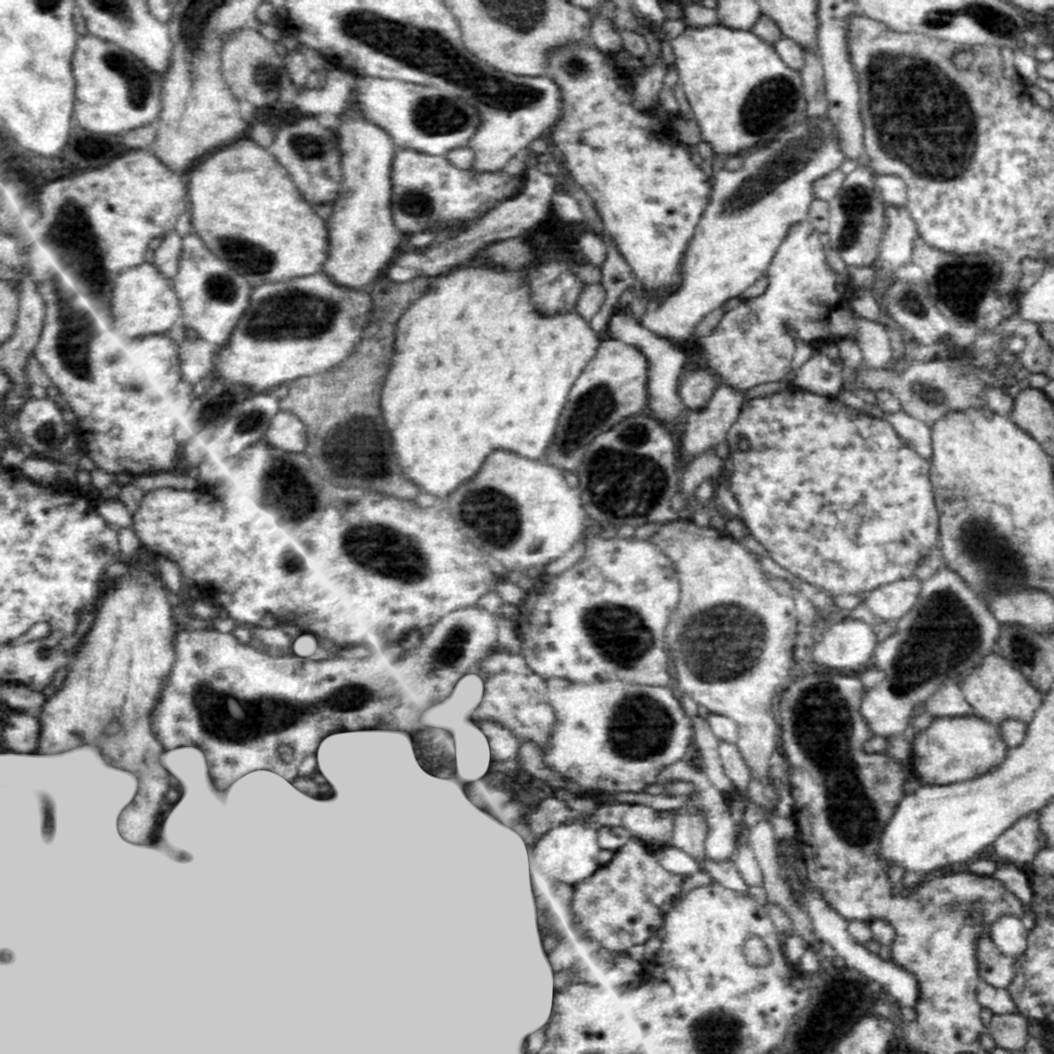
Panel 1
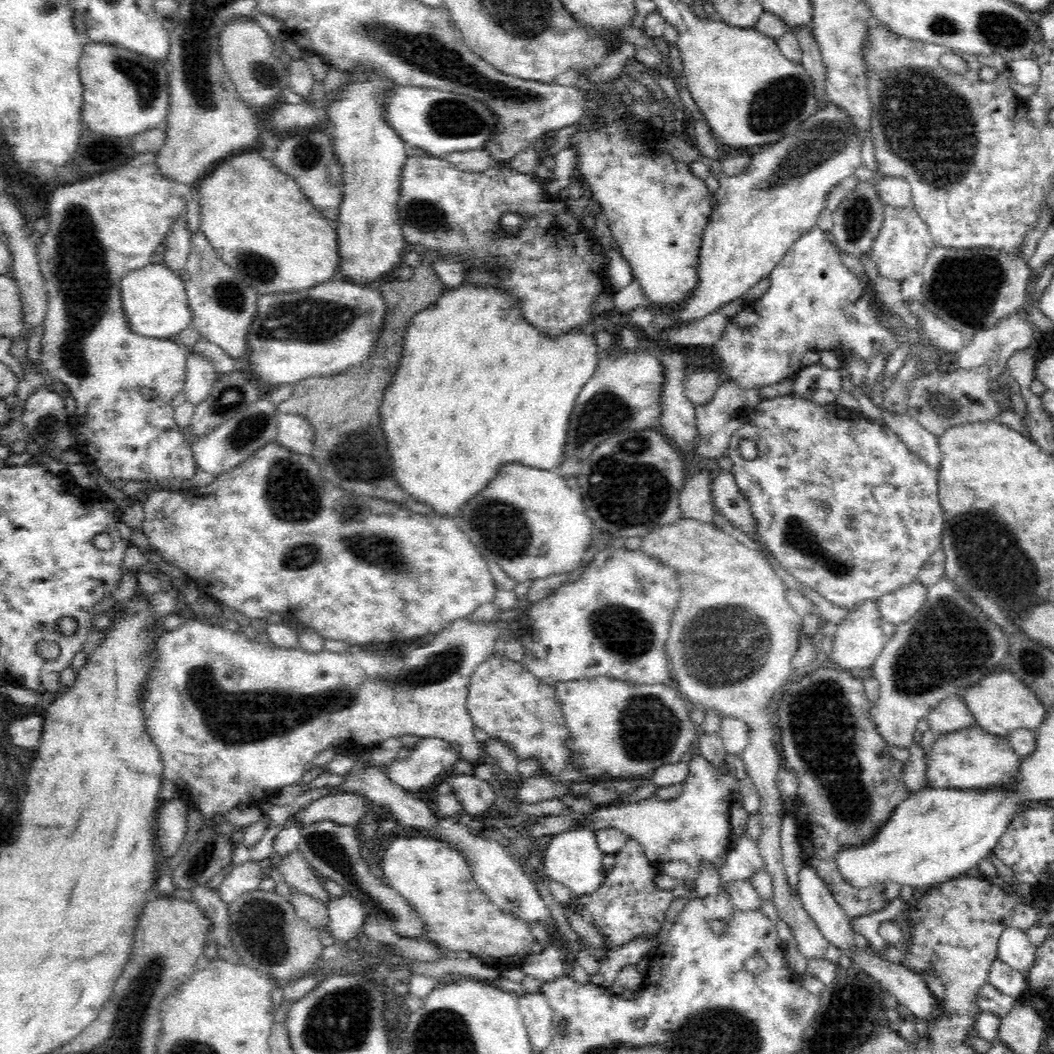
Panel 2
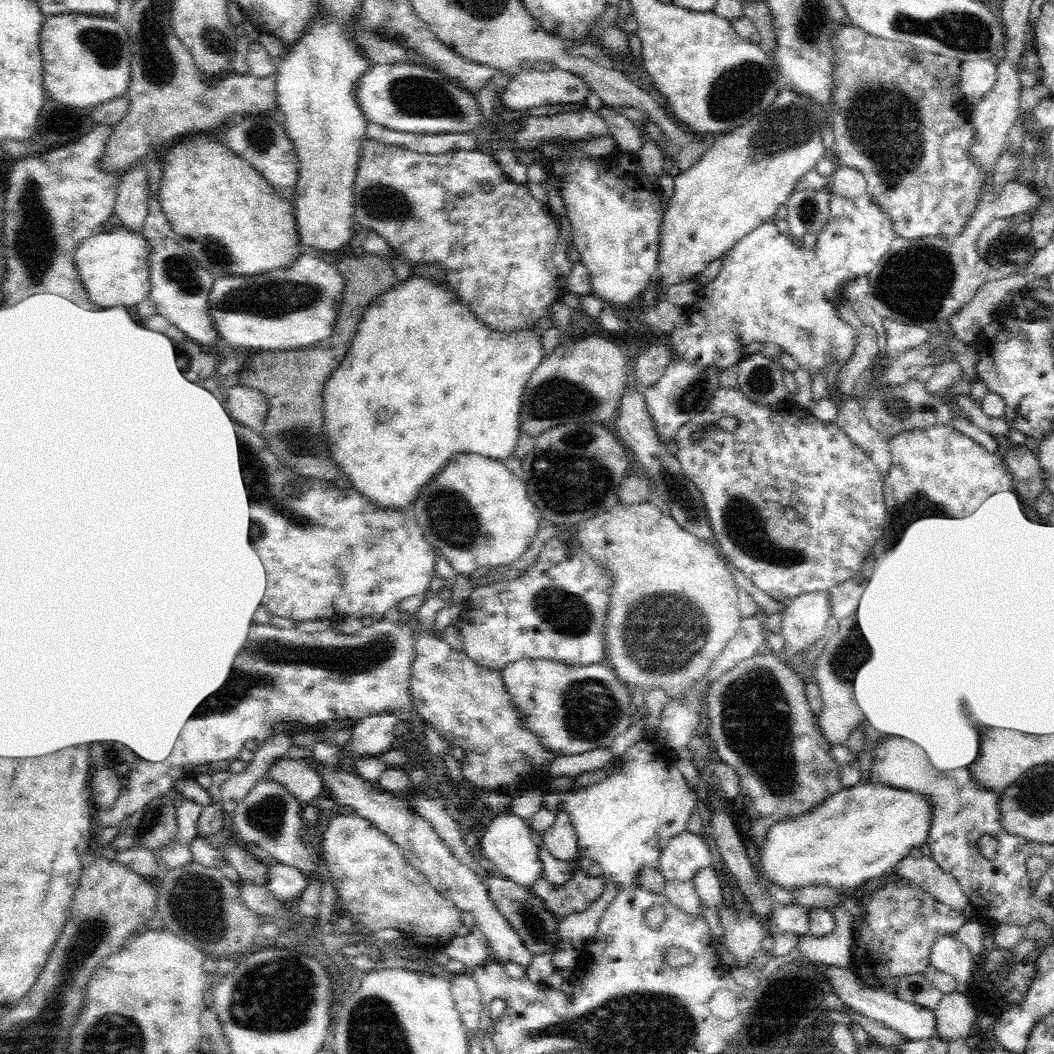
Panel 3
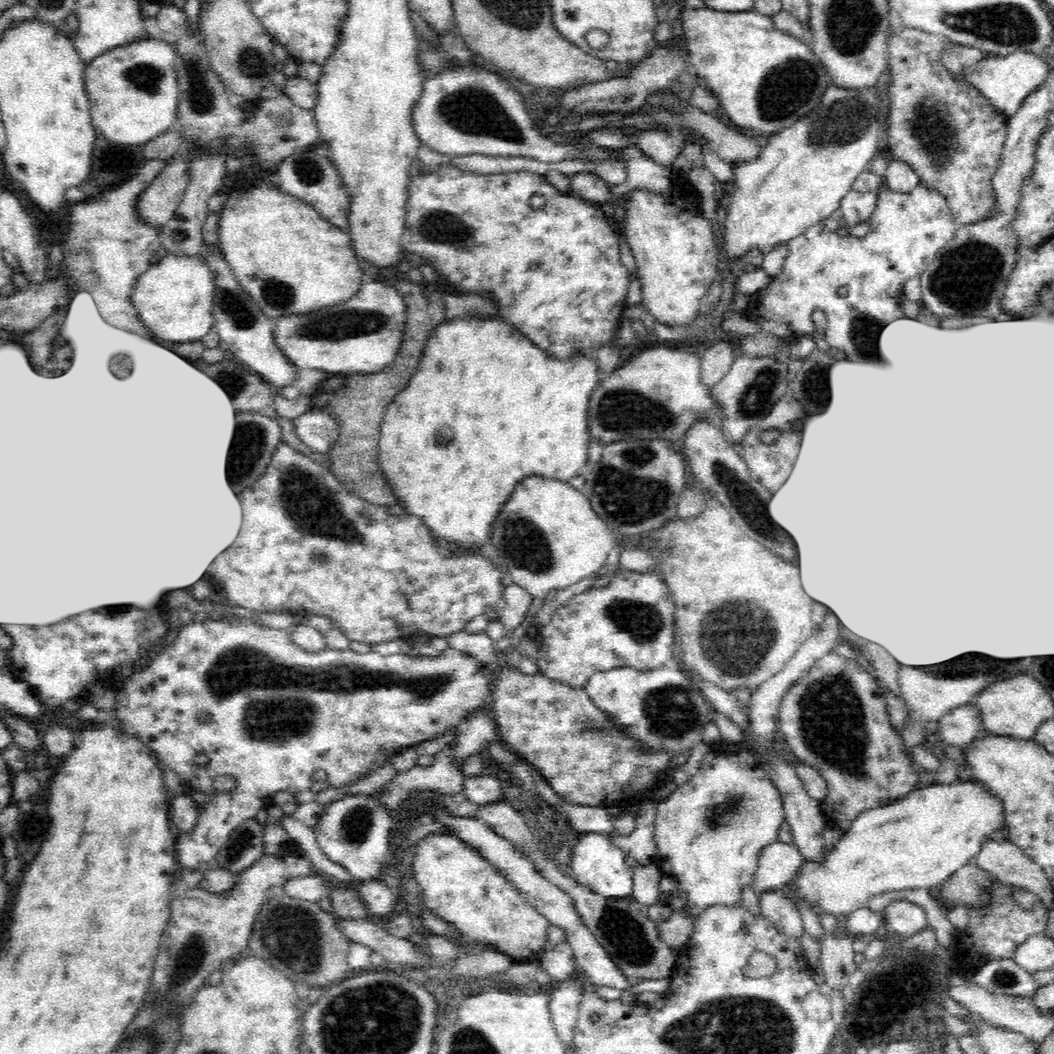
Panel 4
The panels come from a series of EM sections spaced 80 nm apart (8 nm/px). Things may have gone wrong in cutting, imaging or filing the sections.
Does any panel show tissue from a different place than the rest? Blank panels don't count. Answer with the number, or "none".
none

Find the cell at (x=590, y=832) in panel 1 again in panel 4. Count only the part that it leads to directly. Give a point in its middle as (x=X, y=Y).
(x=597, y=864)

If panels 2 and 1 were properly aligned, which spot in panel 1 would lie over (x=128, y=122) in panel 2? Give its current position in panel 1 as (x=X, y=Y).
(x=126, y=119)

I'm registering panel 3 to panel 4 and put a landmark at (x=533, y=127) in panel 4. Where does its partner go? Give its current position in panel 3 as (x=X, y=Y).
(x=489, y=112)

